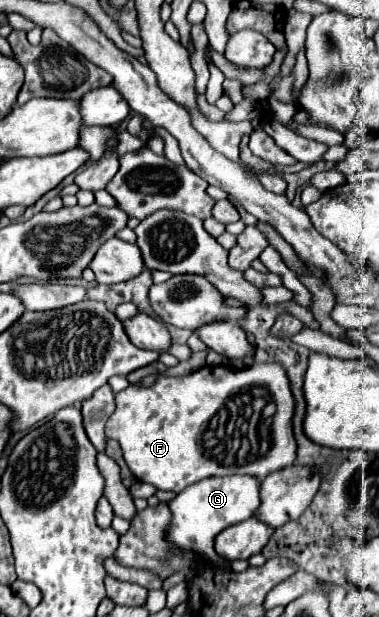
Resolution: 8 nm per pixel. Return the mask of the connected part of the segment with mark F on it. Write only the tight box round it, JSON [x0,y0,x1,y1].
[105,363,297,493]

